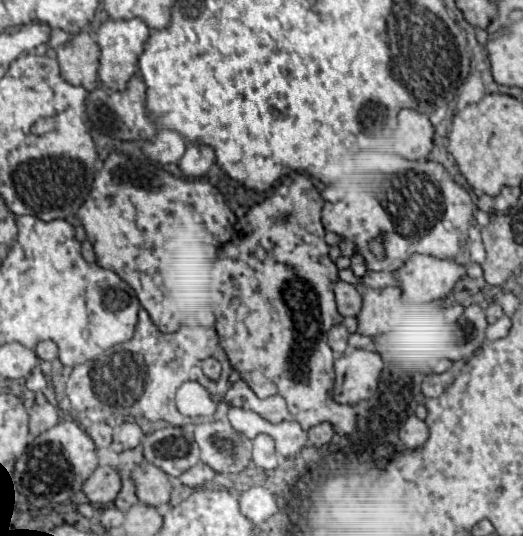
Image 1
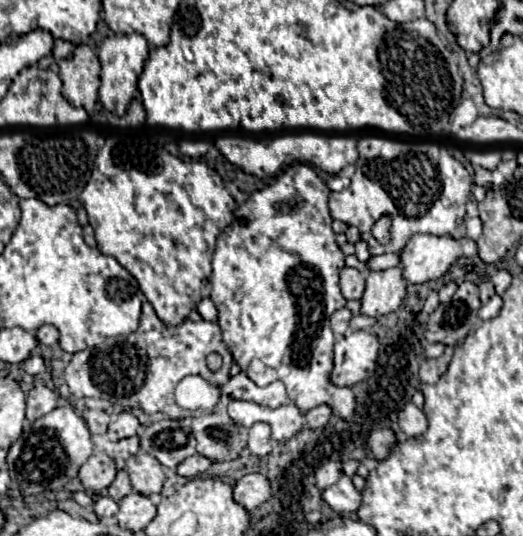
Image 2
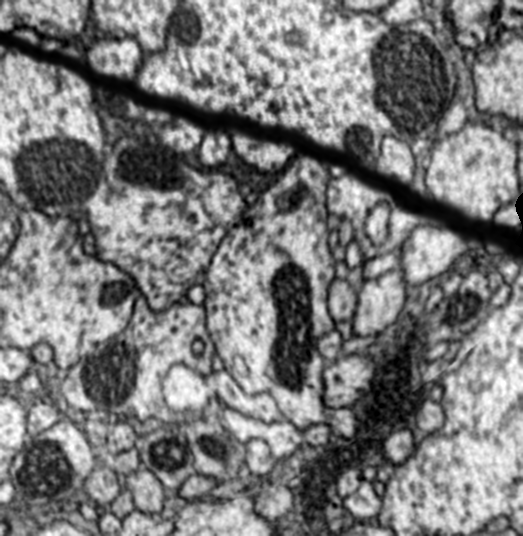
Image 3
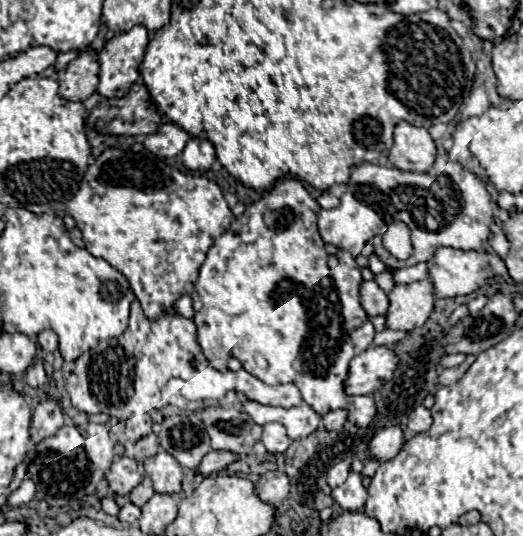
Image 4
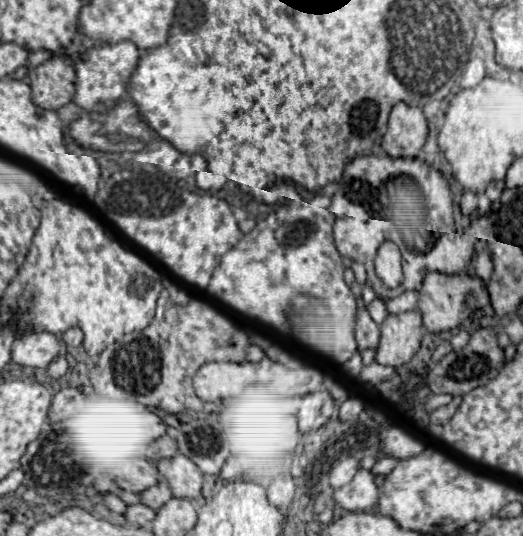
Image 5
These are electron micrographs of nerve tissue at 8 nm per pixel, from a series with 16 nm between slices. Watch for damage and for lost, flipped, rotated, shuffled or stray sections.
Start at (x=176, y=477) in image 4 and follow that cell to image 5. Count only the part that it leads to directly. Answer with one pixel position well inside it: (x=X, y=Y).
(x=184, y=477)

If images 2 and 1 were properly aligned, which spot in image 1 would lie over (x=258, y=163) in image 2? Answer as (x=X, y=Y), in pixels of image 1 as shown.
(x=258, y=176)

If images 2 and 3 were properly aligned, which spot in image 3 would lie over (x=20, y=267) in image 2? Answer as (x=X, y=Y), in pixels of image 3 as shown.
(x=16, y=285)

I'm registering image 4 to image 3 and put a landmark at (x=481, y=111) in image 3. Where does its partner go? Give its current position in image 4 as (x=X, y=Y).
(x=503, y=97)

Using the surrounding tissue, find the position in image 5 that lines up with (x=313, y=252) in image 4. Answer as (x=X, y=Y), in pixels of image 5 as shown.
(x=329, y=266)

